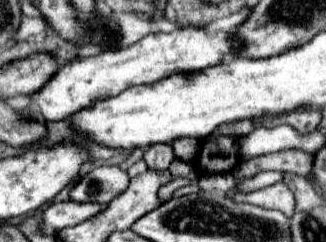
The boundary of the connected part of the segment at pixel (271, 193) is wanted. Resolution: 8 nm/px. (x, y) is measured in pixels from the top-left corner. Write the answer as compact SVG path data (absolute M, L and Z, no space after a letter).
M281 183L253 191L253 193L235 193L233 199L243 201L243 203L253 203L253 205L259 205L259 207L265 207L265 209L279 209L287 217L291 217L293 211L295 211L293 193L289 191L287 185L281 185Z

